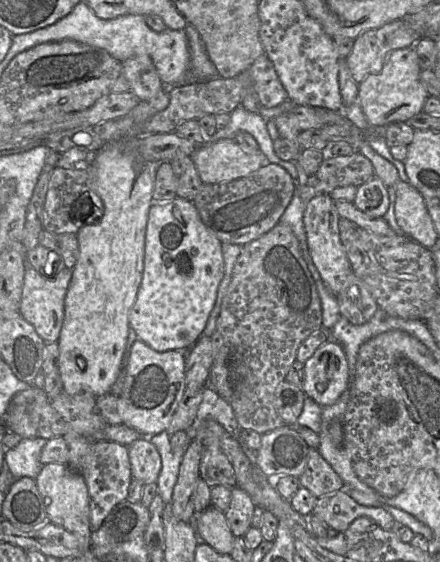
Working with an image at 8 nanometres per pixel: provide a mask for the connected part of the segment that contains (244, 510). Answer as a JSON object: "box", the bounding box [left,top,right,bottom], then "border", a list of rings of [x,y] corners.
{"box":[224,486,254,537],"border":[[[238,486],[232,488],[231,502],[224,514],[234,537],[244,537],[251,527],[254,509],[253,501],[244,490]]]}

